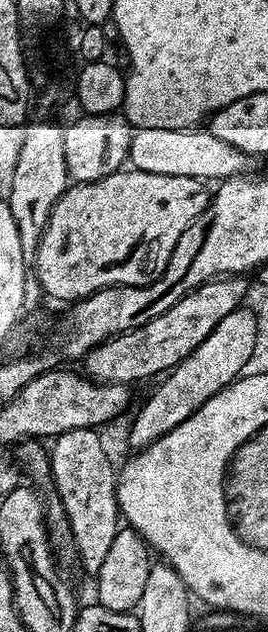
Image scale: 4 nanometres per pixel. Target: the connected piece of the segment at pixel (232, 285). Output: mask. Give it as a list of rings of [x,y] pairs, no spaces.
[[[219,277],[208,283],[202,283],[187,293],[183,299],[176,301],[176,305],[172,305],[164,313],[152,317],[152,321],[139,327],[133,327],[123,335],[116,335],[112,339],[107,339],[105,343],[96,345],[84,357],[85,374],[95,383],[134,385],[137,379],[150,379],[153,375],[161,376],[163,373],[169,372],[177,367],[180,361],[184,361],[184,357],[191,355],[202,344],[204,337],[208,337],[208,333],[212,333],[212,329],[216,329],[216,325],[220,325],[220,321],[224,321],[224,317],[228,317],[228,313],[243,306],[248,286],[247,280],[244,280],[245,278],[242,277]]]

